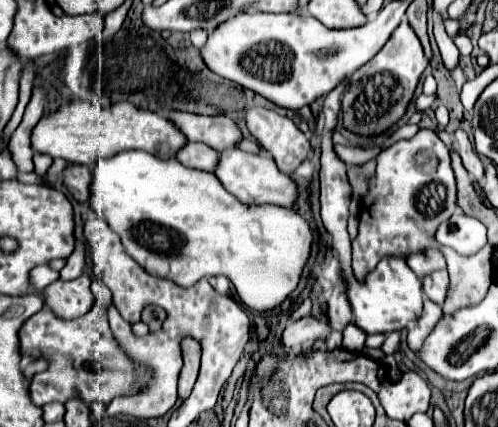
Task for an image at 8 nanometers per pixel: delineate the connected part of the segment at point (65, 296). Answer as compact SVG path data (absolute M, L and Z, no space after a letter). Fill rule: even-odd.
M81 275L73 281L55 281L43 289L45 303L59 319L77 319L91 311L95 305L95 297L89 289L91 277Z

